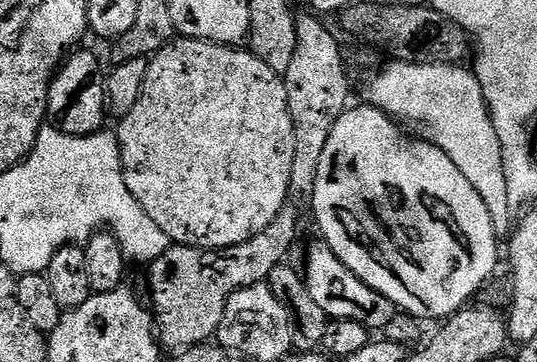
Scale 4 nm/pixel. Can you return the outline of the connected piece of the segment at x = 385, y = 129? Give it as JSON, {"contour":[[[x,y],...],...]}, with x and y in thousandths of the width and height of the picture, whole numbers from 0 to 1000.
{"contour":[[[689,290],[655,293],[639,309],[628,345],[620,345],[620,367],[613,367],[613,390],[605,390],[605,425],[598,431],[598,456],[590,467],[590,511],[587,530],[575,544],[575,561],[587,580],[587,616],[594,624],[600,669],[605,669],[628,699],[628,710],[672,776],[693,793],[702,809],[709,809],[728,834],[745,862],[769,870],[782,887],[793,881],[831,884],[851,859],[860,859],[864,848],[879,834],[877,826],[907,782],[907,768],[922,749],[922,735],[933,721],[933,682],[929,693],[931,663],[920,644],[920,616],[912,608],[911,577],[896,550],[896,536],[866,500],[858,467],[836,439],[831,423],[810,395],[788,384],[764,384],[730,320],[719,315],[702,296]]]}

